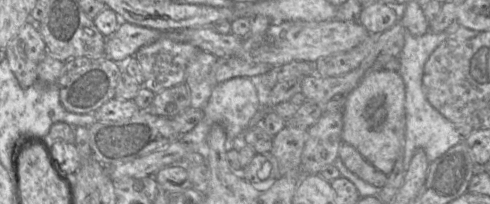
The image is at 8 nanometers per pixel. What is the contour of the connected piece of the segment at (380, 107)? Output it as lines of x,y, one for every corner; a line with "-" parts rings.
374,70
366,74
345,98
343,111
342,142
353,146
370,164
389,175
400,155
404,152
405,138
405,85
397,71

